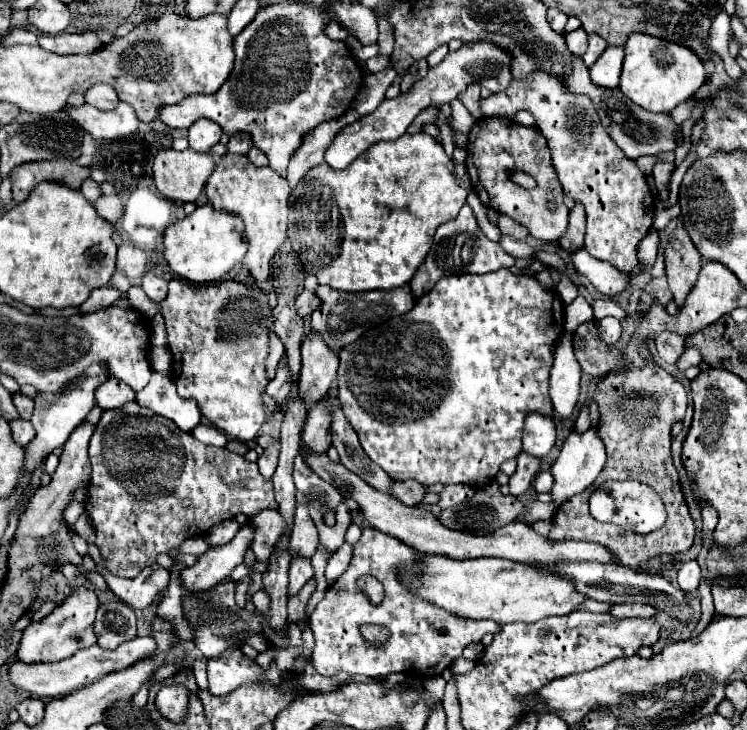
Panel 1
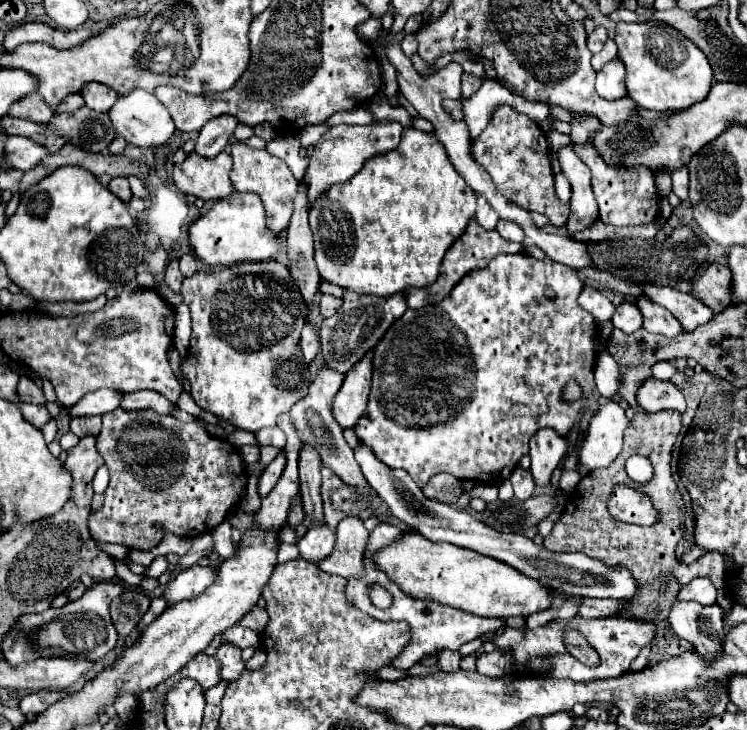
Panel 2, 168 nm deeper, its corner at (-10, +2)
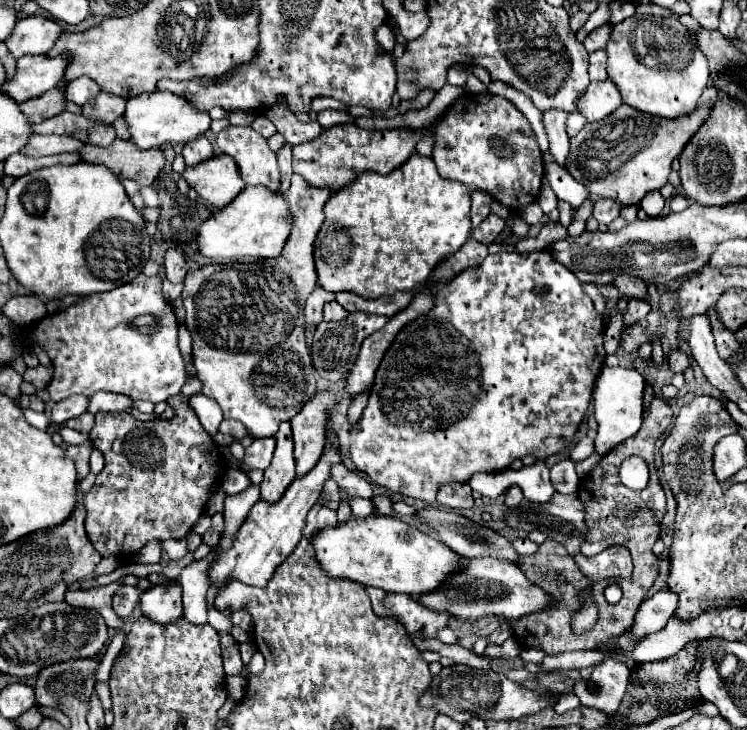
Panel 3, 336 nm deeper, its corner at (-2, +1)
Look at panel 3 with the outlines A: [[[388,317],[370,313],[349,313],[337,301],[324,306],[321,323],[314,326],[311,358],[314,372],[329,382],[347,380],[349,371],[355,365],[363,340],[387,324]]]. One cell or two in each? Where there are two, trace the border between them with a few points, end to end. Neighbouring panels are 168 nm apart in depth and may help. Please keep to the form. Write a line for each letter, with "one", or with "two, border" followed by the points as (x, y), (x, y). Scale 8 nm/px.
A: two, border (350, 314), (341, 320), (321, 320)

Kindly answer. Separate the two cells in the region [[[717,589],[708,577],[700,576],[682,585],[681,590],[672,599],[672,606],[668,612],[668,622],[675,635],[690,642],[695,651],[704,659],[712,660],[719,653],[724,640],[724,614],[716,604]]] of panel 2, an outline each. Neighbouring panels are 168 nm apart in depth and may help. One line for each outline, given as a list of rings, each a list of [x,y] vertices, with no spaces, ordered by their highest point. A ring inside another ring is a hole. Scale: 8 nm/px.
[[[700,576],[682,585],[675,598],[681,601],[699,602],[702,606],[713,605],[716,603],[717,589],[708,577]]]
[[[674,598],[668,612],[668,622],[675,635],[690,642],[695,647],[694,650],[704,659],[712,660],[719,653],[722,640],[724,640],[725,625],[724,614],[718,604],[702,606],[699,602]]]

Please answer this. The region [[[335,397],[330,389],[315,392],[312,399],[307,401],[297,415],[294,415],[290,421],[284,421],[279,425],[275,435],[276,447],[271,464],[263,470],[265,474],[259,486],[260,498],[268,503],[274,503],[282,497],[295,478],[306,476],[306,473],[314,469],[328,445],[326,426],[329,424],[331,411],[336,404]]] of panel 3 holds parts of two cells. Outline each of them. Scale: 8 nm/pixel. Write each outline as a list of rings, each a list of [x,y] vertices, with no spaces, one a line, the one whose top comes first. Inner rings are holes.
[[[327,389],[313,395],[303,409],[290,420],[296,459],[296,478],[306,476],[319,461],[327,443],[326,426],[336,399]]]
[[[284,421],[279,425],[275,439],[276,447],[271,464],[263,470],[265,473],[263,482],[259,486],[260,498],[268,503],[279,500],[296,478],[296,459],[290,421]]]

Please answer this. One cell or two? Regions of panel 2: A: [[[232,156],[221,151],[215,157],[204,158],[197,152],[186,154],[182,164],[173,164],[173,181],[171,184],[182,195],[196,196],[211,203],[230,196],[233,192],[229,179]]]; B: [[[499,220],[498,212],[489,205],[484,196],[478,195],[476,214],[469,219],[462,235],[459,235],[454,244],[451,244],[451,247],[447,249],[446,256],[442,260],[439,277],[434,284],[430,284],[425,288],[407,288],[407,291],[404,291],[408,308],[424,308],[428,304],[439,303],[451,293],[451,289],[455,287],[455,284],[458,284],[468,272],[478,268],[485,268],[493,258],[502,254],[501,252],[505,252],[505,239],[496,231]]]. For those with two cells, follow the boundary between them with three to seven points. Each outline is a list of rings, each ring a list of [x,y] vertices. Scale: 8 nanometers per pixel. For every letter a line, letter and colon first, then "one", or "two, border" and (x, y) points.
A: one
B: two, border (474, 216), (481, 226), (486, 229), (495, 230)

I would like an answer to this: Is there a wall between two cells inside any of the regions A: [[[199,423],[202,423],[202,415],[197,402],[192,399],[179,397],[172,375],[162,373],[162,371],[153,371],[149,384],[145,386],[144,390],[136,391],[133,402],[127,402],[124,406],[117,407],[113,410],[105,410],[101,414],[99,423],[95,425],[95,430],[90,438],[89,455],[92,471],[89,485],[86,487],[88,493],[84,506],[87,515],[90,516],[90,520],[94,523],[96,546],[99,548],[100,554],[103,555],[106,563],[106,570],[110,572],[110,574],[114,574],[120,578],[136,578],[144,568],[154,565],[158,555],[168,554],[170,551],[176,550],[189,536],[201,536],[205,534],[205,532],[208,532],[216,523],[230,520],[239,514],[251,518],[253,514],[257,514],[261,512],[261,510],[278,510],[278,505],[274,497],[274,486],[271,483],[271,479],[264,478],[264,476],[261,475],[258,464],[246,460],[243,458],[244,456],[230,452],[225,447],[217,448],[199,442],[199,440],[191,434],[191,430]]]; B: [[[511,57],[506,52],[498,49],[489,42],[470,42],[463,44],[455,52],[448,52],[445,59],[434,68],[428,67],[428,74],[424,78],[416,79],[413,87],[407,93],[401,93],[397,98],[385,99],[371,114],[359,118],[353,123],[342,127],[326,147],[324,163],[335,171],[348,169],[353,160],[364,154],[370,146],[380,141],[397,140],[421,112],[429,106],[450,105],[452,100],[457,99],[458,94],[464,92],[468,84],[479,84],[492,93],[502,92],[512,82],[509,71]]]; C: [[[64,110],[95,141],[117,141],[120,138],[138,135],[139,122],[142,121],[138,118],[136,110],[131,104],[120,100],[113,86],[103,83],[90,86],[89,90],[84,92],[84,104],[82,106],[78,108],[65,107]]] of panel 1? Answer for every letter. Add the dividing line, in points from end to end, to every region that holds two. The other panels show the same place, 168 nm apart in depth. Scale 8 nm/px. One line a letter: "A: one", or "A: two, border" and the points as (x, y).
A: two, border (134, 402), (151, 409), (155, 413), (159, 413), (190, 433)
B: one
C: two, border (119, 99), (111, 109), (99, 109), (86, 102), (84, 103)

